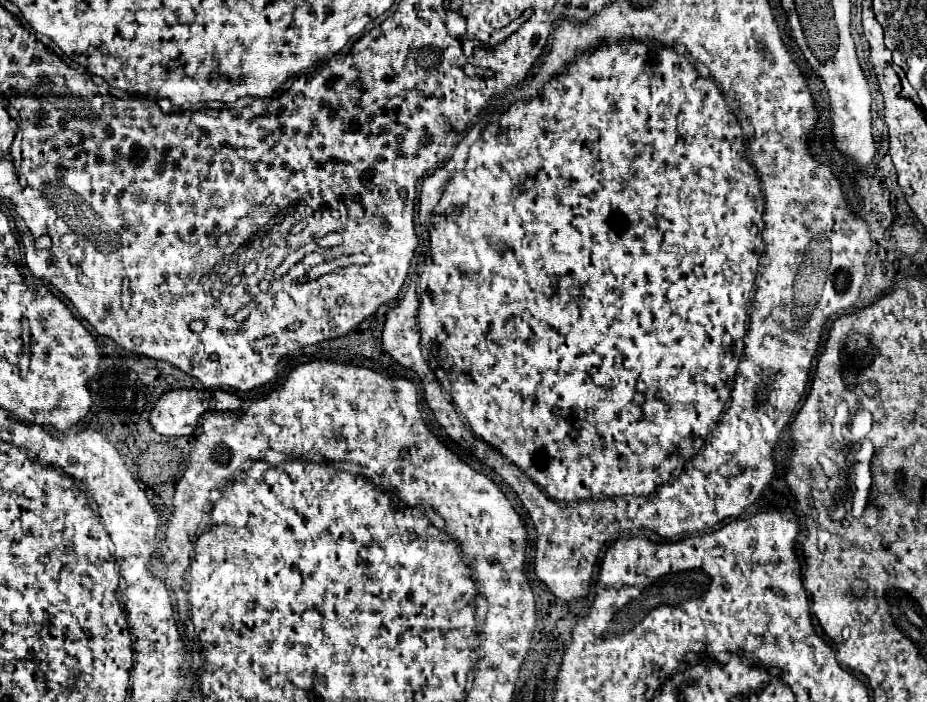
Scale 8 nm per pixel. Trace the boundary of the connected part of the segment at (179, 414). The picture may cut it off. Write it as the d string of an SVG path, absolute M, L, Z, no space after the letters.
M178 388L178 390L164 392L158 404L150 412L150 424L158 434L164 434L164 436L190 436L198 424L198 418L206 412L204 402L206 402L206 390Z

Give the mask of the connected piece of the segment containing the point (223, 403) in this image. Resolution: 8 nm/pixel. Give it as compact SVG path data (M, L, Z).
M216 390L216 392L220 392L220 408L218 410L238 410L240 408L242 400L236 394L222 392L222 390Z

